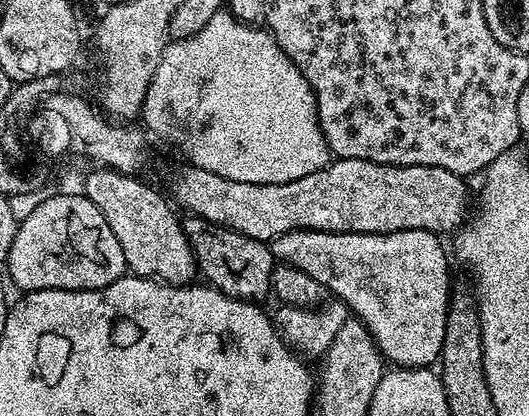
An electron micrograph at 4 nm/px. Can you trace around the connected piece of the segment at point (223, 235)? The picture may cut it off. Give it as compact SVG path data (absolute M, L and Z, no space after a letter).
M186 215L181 220L181 225L197 260L200 275L205 275L204 279L212 287L220 288L223 294L236 300L250 302L264 301L264 296L270 295L275 259L266 241L247 238L247 234L239 234L235 230L224 228L215 222L207 222L198 216Z

